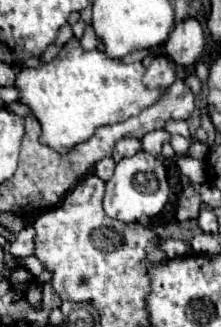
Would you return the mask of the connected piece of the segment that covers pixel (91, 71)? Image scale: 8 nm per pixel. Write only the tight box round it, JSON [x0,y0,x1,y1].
[16,37,166,153]

